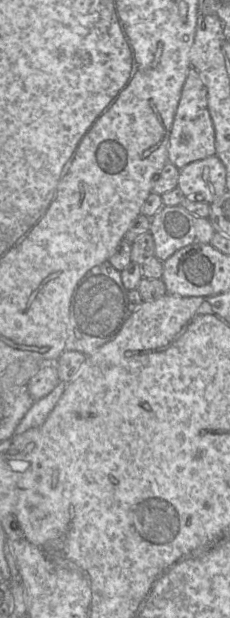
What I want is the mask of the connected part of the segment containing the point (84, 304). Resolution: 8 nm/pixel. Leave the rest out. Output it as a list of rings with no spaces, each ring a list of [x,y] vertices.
[[[109,262],[90,269],[79,282],[71,301],[65,349],[89,356],[111,340],[131,312],[126,296],[121,272]]]

